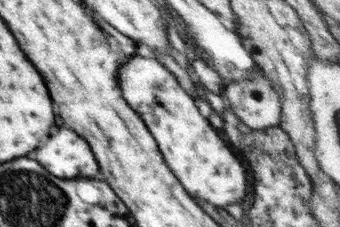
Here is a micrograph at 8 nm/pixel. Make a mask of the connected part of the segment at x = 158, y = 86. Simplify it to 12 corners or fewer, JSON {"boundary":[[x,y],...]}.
{"boundary":[[145,51],[119,66],[144,118],[195,201],[242,203],[242,161],[192,96]]}

